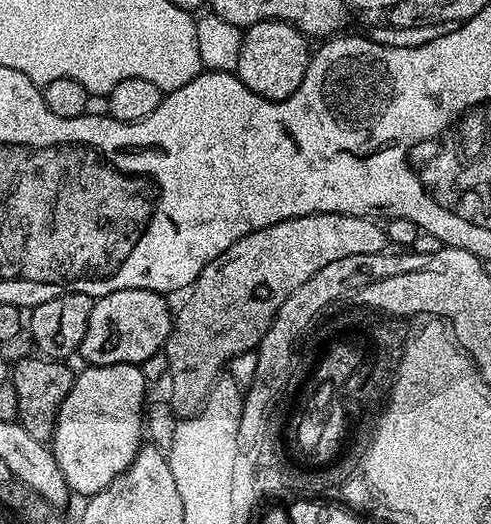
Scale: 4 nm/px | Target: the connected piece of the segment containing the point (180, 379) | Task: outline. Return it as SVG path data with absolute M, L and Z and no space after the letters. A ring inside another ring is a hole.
M317 212L288 218L284 222L256 230L228 246L228 250L220 254L220 258L212 258L212 262L208 262L208 266L200 270L192 283L172 293L172 300L176 305L173 313L174 329L170 331L164 349L169 364L170 409L179 418L194 415L214 389L220 376L218 371L221 368L223 371L236 354L257 349L264 334L277 318L280 306L284 306L284 298L288 298L288 294L292 294L296 286L304 286L304 282L308 282L308 278L312 278L316 270L324 270L328 262L337 262L339 258L348 258L351 254L376 254L387 251L387 248L386 230L381 223L365 216L335 212Z

